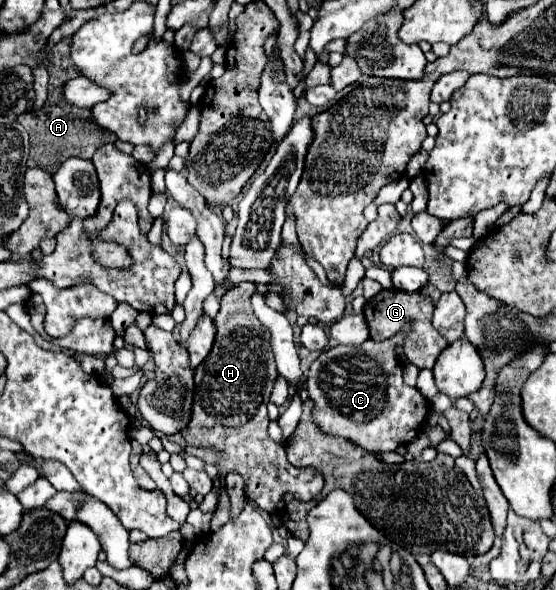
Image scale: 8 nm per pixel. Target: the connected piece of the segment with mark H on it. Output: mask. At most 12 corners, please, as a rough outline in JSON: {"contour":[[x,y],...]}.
{"contour":[[255,283],[221,299],[181,435],[273,513],[323,475],[267,435],[277,377]]}

